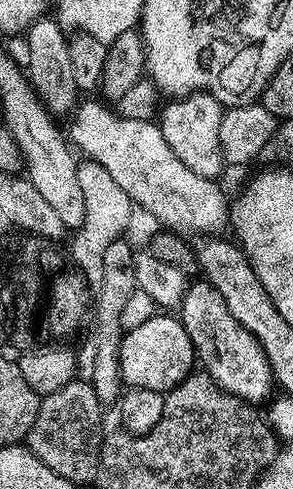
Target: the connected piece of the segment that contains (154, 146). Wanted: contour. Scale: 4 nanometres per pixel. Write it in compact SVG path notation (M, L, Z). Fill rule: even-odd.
M97 99L82 100L72 110L68 140L78 150L81 148L88 160L102 165L107 175L127 191L138 210L146 209L155 220L165 224L162 226L166 230L191 229L197 235L216 234L220 230L217 228L228 222L230 198L225 198L214 178L195 175L187 163L177 158L175 151L167 147L160 124L149 119L126 117L117 111L112 113L107 106L93 100Z

